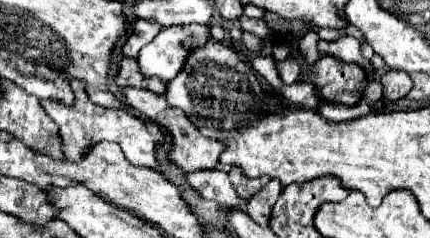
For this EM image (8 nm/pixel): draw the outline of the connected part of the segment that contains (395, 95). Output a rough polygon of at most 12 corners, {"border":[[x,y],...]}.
{"border":[[388,70],[380,82],[386,100],[404,98],[412,80],[404,70]]}

